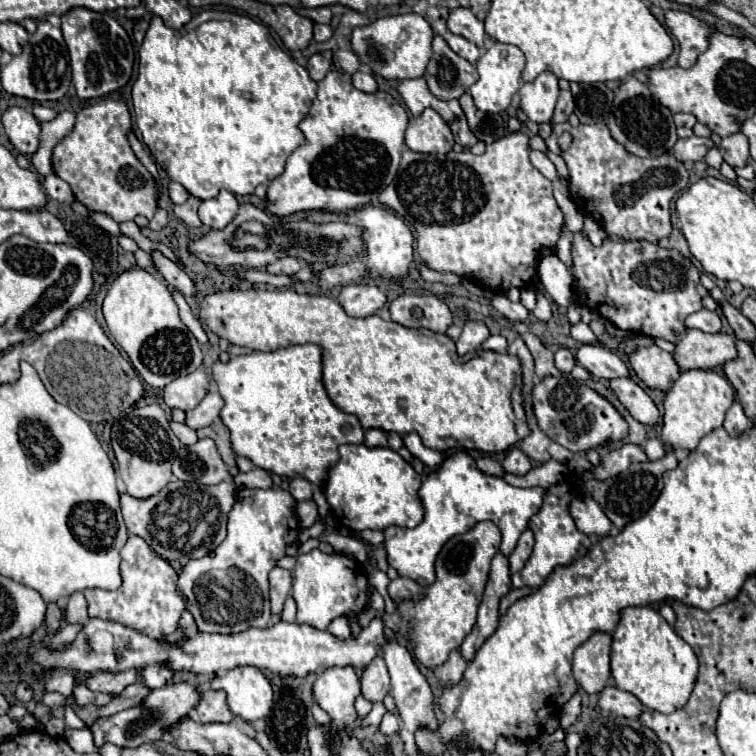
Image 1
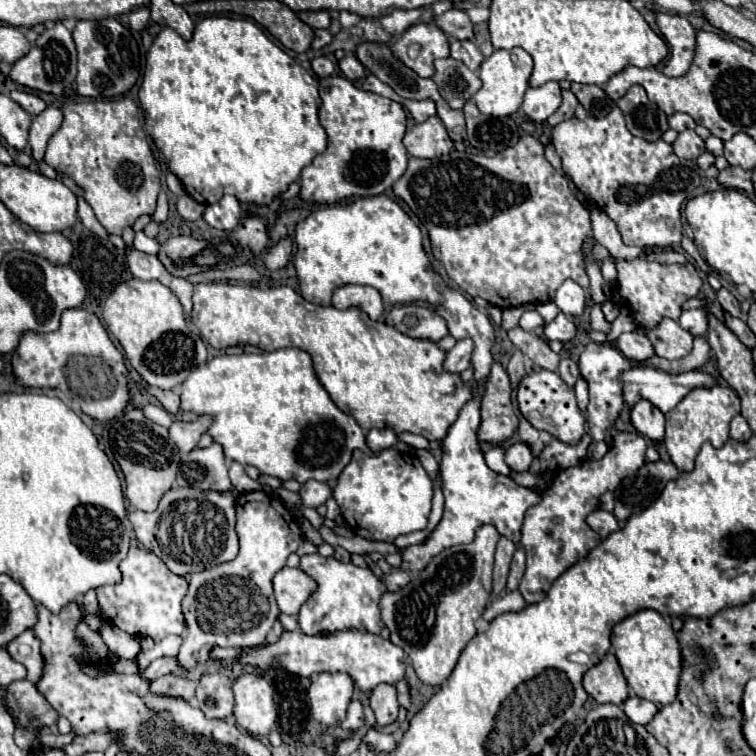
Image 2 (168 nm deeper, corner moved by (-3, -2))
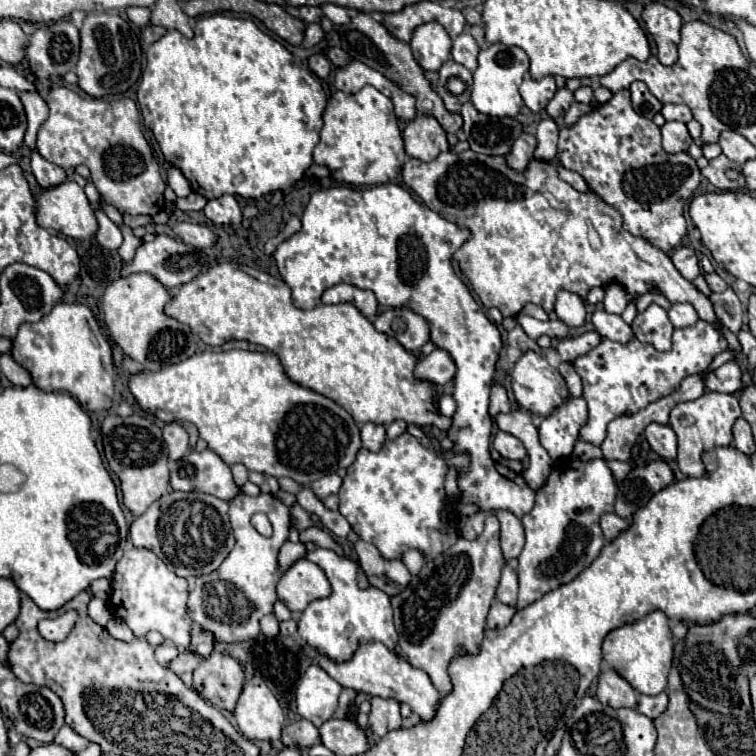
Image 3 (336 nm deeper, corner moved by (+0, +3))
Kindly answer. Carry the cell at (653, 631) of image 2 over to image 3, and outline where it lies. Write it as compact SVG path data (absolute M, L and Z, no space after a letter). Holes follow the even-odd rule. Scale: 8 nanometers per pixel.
M652 611L636 623L610 631L602 643L602 655L606 665L612 667L638 693L644 695L658 695L666 689L672 653L674 653L674 635L668 627L668 617L662 611Z

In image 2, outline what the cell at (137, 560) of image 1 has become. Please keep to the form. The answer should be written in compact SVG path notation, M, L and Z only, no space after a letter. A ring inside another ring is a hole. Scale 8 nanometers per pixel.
M139 546L129 550L119 568L123 572L123 580L119 584L97 588L99 614L131 636L151 636L155 642L169 634L181 634L185 630L181 600L187 592L187 580L173 574L153 552Z

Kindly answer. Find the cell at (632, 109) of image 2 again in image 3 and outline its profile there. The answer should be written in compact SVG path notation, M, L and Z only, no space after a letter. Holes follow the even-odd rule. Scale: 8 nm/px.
M634 81L630 85L630 93L632 93L632 105L636 109L636 113L652 119L656 113L660 113L662 103L648 91L648 87L642 81Z

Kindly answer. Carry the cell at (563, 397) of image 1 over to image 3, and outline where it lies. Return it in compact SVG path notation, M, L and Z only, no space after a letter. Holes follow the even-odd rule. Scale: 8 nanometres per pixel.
M524 351L512 369L516 401L530 413L546 417L554 407L568 403L568 387L562 375L550 367L544 355Z

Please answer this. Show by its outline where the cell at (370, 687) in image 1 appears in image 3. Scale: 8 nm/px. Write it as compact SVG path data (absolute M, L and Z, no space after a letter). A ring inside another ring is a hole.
M374 697L372 699L372 711L370 711L370 717L368 717L368 727L378 737L400 729L402 727L402 717L400 717L398 701Z

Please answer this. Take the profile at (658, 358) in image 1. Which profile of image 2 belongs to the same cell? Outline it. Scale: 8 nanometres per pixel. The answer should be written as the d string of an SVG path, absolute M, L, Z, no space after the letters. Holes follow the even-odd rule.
M627 332L617 338L617 348L623 352L625 358L631 358L635 362L645 362L647 358L655 356L655 350L647 336L641 336L637 332Z

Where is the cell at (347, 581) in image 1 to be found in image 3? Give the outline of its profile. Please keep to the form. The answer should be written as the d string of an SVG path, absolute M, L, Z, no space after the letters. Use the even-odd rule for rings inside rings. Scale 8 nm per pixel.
M318 547L310 551L306 559L314 561L326 573L332 585L332 595L312 601L306 607L306 611L298 619L300 637L318 653L324 653L324 657L332 657L332 661L348 661L348 657L352 657L352 653L356 653L356 649L364 641L380 641L394 651L398 643L398 633L394 629L390 597L376 587L362 591L356 583L358 565L354 561L338 557L332 549Z

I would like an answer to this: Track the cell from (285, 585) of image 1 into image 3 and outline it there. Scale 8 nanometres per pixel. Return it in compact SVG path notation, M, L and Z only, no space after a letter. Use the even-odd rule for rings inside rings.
M300 559L278 581L278 599L294 613L302 613L310 601L324 599L332 593L326 573L312 561Z

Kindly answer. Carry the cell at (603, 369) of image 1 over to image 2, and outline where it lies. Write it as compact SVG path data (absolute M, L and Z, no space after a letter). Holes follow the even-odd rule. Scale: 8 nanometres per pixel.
M635 366L625 370L619 380L623 382L623 398L629 406L645 398L663 414L673 410L695 386L715 384L715 378L703 372L667 374L649 366Z

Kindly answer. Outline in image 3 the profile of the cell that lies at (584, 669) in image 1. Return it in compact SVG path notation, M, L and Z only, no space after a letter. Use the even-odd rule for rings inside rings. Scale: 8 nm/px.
M604 669L598 679L598 699L602 705L620 709L636 709L638 705L638 691L632 689L632 685L622 679L614 669Z

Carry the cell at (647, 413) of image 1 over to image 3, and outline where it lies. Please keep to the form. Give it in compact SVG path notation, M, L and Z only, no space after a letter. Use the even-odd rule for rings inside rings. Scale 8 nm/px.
M650 423L644 429L644 437L650 443L652 451L656 451L664 461L676 461L676 433L670 425Z

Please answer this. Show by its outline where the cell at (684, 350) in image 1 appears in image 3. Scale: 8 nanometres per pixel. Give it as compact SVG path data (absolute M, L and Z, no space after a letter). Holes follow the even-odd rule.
M654 303L646 311L638 313L630 327L636 339L654 345L658 351L668 351L672 347L674 327L668 319L668 313Z

